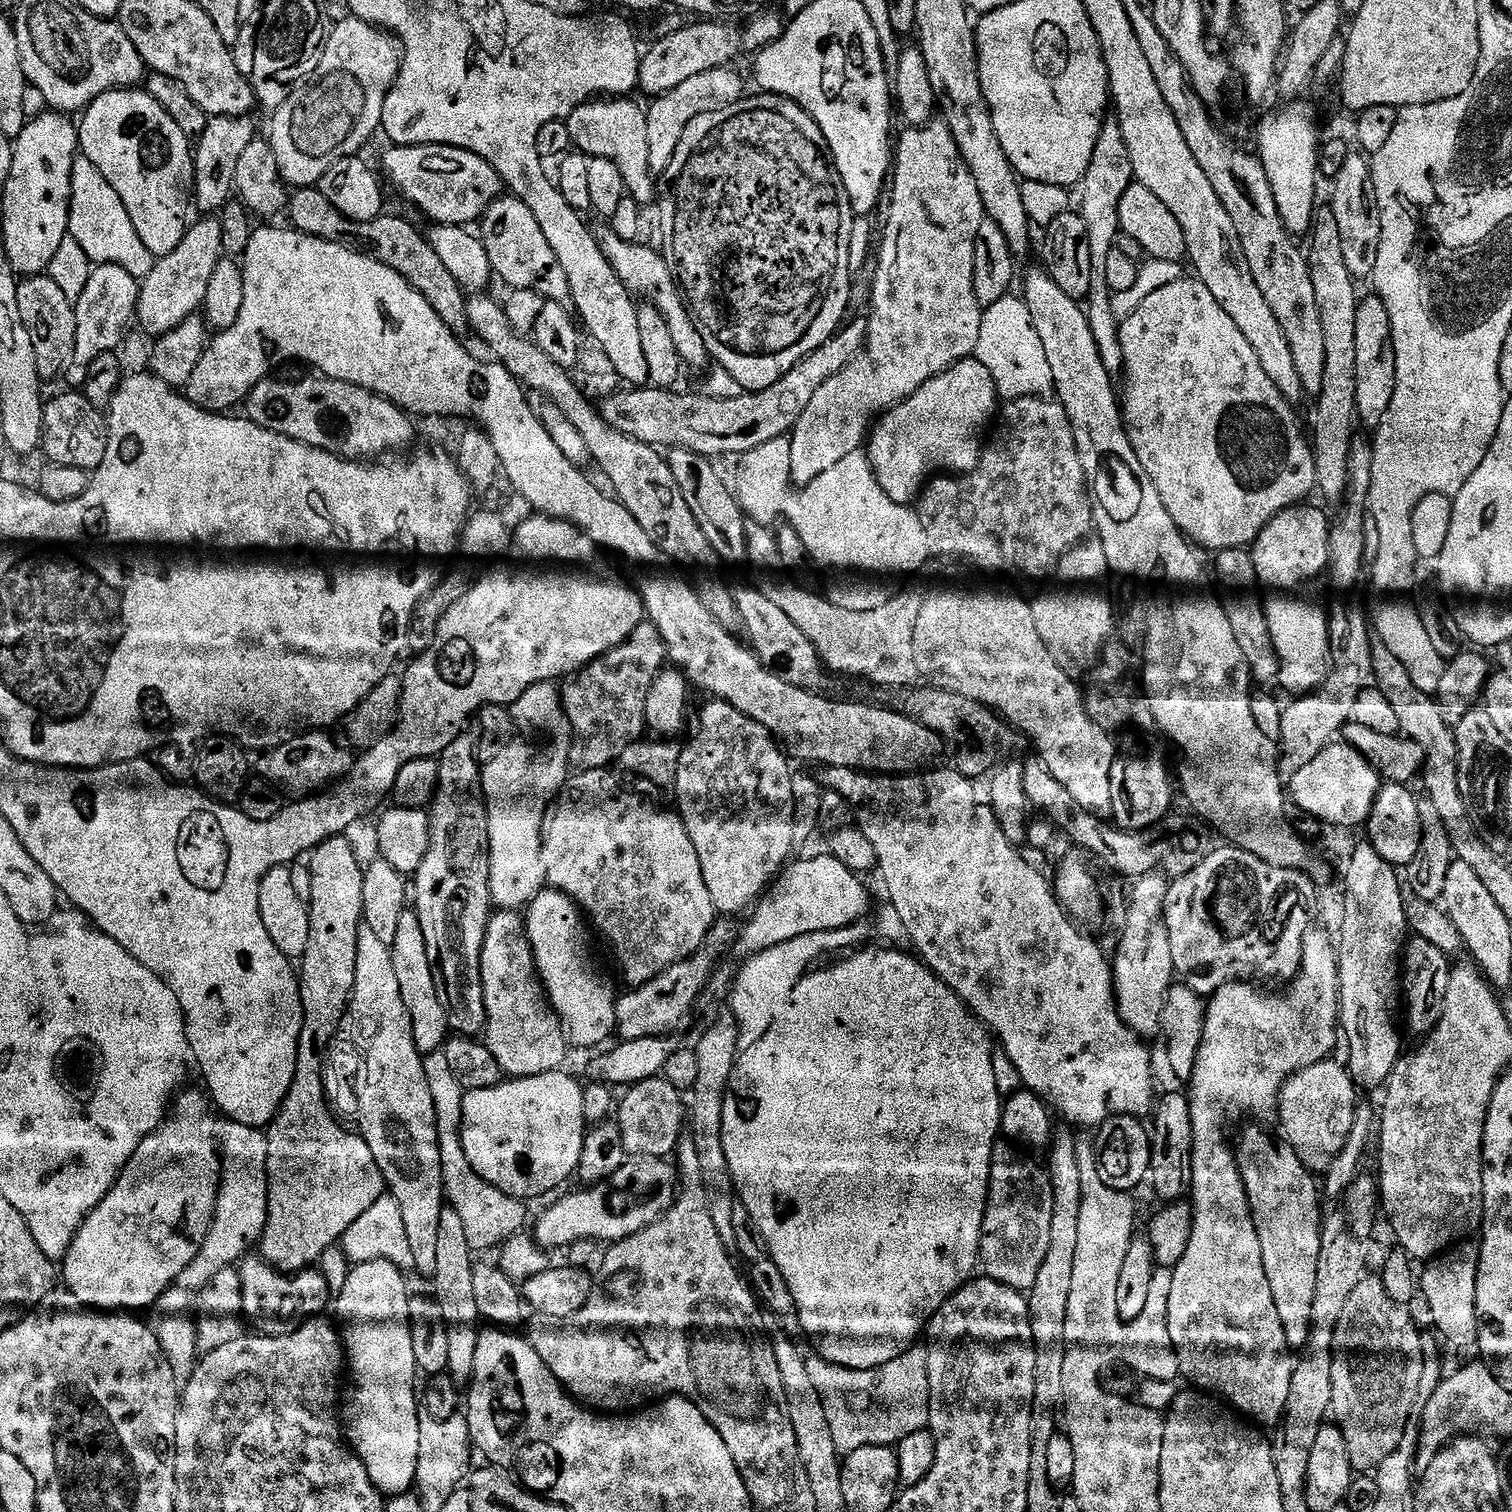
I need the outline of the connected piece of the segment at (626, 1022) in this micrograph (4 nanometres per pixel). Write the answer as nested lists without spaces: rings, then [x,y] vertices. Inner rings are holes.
[[[723,917],[717,919],[712,929],[706,934],[706,938],[702,942],[702,946],[698,946],[698,950],[694,950],[694,954],[687,956],[685,960],[679,960],[674,966],[670,966],[666,970],[662,970],[662,974],[658,974],[650,982],[633,987],[628,993],[621,995],[616,1001],[616,1028],[615,1035],[620,1040],[637,1040],[638,1038],[661,1038],[667,1037],[667,1032],[672,1032],[684,1019],[688,1016],[688,1011],[696,1004],[696,999],[704,992],[704,987],[712,980],[712,975],[716,972],[716,967],[720,964],[720,959],[727,954],[735,945],[739,931],[739,923],[735,923],[735,919],[731,917]]]

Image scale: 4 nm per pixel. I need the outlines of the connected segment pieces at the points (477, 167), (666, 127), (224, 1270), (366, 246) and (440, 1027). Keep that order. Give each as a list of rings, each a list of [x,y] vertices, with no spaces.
[[[402,144],[389,149],[384,156],[386,180],[388,175],[389,182],[436,224],[471,225],[471,220],[479,221],[493,200],[502,195],[500,176],[494,166],[465,148],[449,144]]]
[[[731,67],[715,68],[705,73],[697,74],[688,81],[674,86],[673,90],[655,97],[646,110],[647,114],[647,138],[649,139],[650,172],[654,176],[662,176],[673,161],[675,150],[682,140],[682,131],[690,121],[699,113],[714,113],[715,110],[724,109],[743,99],[746,89],[741,76]]]
[[[225,1119],[218,1128],[218,1147],[222,1157],[222,1171],[220,1174],[220,1189],[216,1199],[216,1209],[212,1224],[208,1228],[206,1238],[202,1242],[202,1250],[186,1266],[180,1275],[179,1283],[188,1288],[204,1288],[200,1296],[198,1308],[198,1324],[195,1328],[184,1316],[168,1316],[161,1322],[158,1335],[160,1345],[170,1362],[170,1370],[174,1370],[177,1381],[187,1382],[192,1376],[198,1363],[198,1352],[213,1352],[221,1346],[226,1346],[234,1338],[242,1334],[240,1322],[241,1315],[241,1278],[239,1271],[233,1267],[244,1259],[259,1245],[262,1239],[262,1230],[268,1221],[268,1138],[261,1129],[242,1126],[238,1122]]]
[[[316,186],[295,189],[291,193],[286,216],[292,219],[290,221],[291,227],[297,232],[305,232],[306,235],[314,238],[322,238],[347,248],[355,248],[363,252],[365,256],[372,256],[378,262],[390,266],[390,270],[402,274],[406,278],[406,282],[410,282],[410,286],[414,286],[414,290],[421,292],[426,298],[426,302],[430,302],[430,306],[434,306],[438,318],[442,318],[442,322],[446,322],[446,326],[450,331],[457,334],[469,331],[468,315],[466,314],[467,301],[464,289],[456,281],[454,274],[450,274],[450,270],[446,270],[446,265],[442,263],[442,258],[438,258],[438,254],[434,254],[434,248],[430,246],[427,235],[423,231],[419,232],[410,221],[403,220],[400,216],[385,214],[374,218],[370,222],[354,222],[342,215],[338,210],[334,210],[334,206],[330,206],[329,200],[326,199],[326,194],[322,194],[319,187]]]
[[[405,910],[402,918],[398,918],[398,930],[394,933],[394,942],[390,947],[398,990],[402,990],[402,1002],[406,1002],[406,1010],[410,1014],[416,1049],[422,1054],[441,1051],[450,1036],[448,1012],[434,986],[434,970],[430,966],[430,954],[426,954],[426,937],[422,935],[422,922],[418,922],[416,911]]]

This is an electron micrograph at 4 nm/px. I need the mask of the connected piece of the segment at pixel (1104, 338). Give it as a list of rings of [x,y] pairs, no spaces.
[[[1115,118],[1105,119],[1104,131],[1098,134],[1098,142],[1094,146],[1094,158],[1090,158],[1090,166],[1082,181],[1084,197],[1080,200],[1078,211],[1083,216],[1086,230],[1090,234],[1090,294],[1086,301],[1090,334],[1094,334],[1094,342],[1098,342],[1102,366],[1106,366],[1106,370],[1113,374],[1124,371],[1124,355],[1120,345],[1122,321],[1116,316],[1112,305],[1114,293],[1106,282],[1106,258],[1115,249],[1117,237],[1121,234],[1118,222],[1120,199],[1133,182],[1130,150],[1126,150],[1126,138],[1122,138],[1120,123]]]

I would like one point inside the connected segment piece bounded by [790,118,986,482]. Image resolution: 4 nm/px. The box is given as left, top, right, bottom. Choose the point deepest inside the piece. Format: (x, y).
(925, 318)

